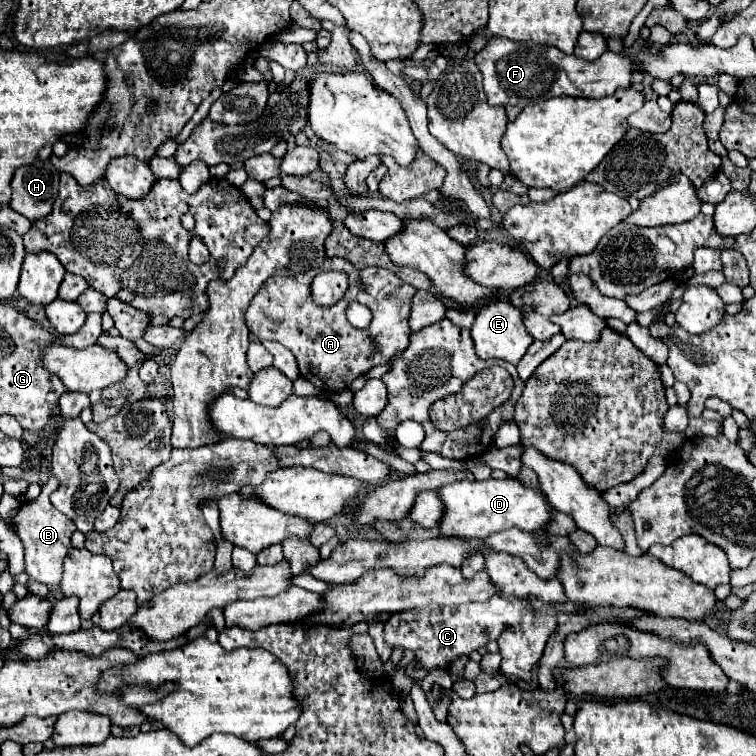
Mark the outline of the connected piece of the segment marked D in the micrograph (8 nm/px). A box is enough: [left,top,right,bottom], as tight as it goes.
[436,476,552,538]

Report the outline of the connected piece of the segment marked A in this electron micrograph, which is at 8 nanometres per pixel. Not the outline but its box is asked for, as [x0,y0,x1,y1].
[246,258,416,394]

